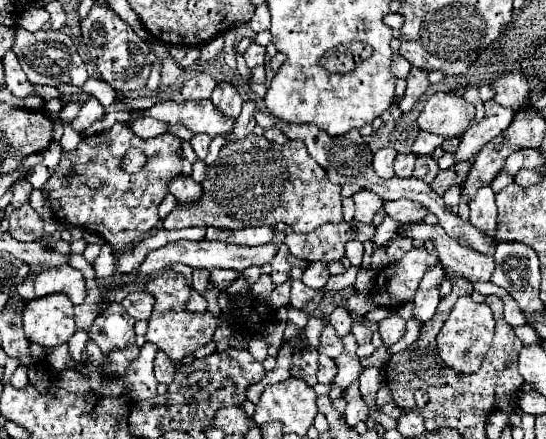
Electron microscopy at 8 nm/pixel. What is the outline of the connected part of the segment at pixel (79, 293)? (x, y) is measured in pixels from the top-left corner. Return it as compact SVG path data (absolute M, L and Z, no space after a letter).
M61 265L61 267L47 269L39 275L35 275L33 281L35 281L37 297L63 293L71 299L73 305L81 305L85 295L87 295L87 285L85 285L83 273L73 269L71 265Z

